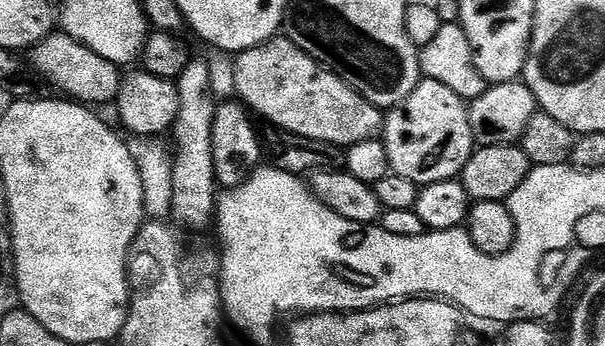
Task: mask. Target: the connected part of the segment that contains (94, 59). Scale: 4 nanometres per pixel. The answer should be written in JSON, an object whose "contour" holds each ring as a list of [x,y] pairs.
{"contour":[[[61,30],[45,36],[38,44],[35,44],[29,53],[28,60],[39,77],[49,87],[51,84],[58,91],[55,93],[65,94],[71,101],[79,104],[110,106],[117,101],[120,94],[120,86],[124,79],[123,69],[119,65],[108,62],[108,58],[100,58],[100,54],[88,50],[88,46],[84,46],[78,40],[73,40]]]}

